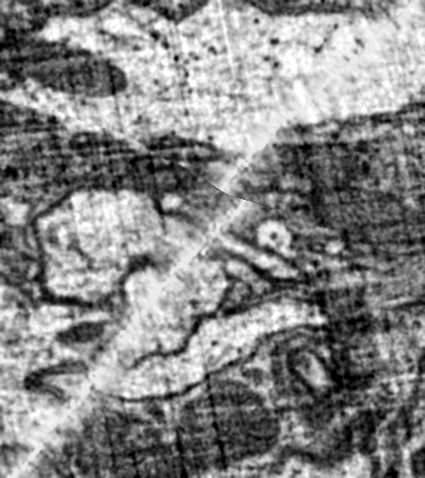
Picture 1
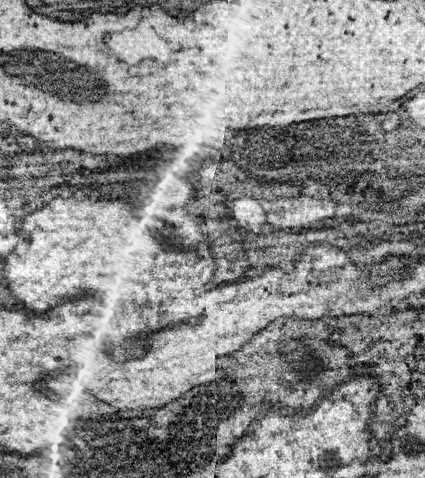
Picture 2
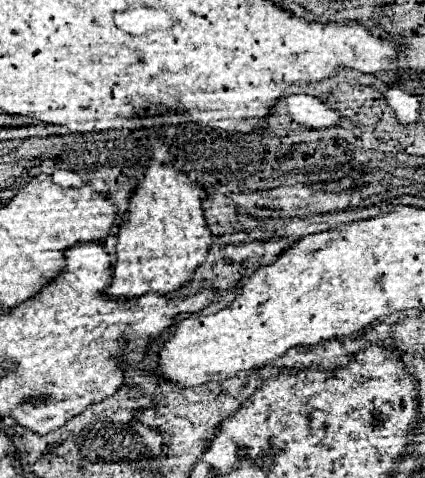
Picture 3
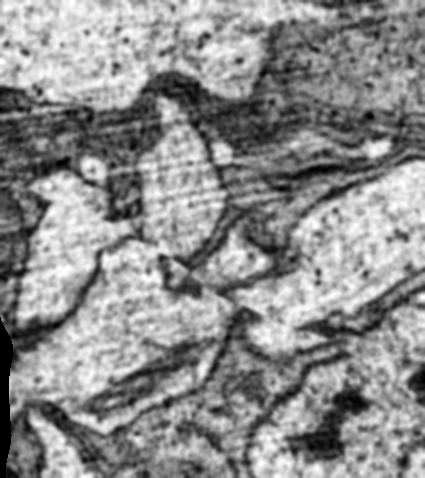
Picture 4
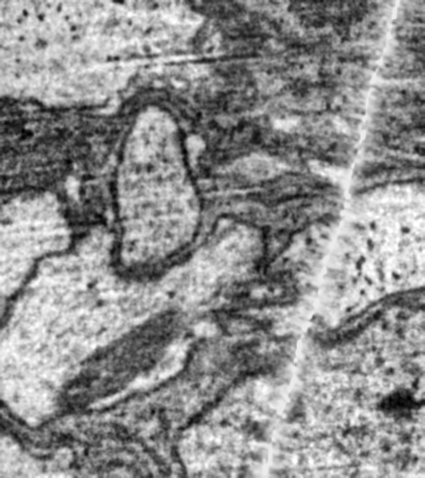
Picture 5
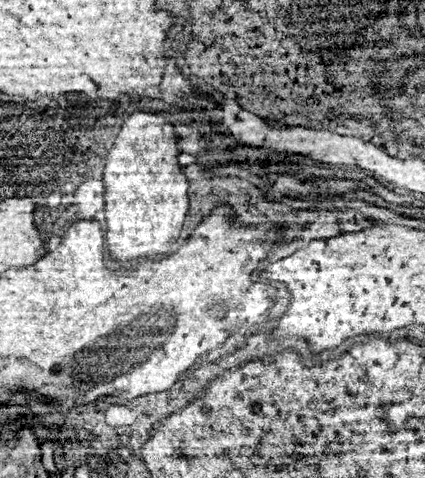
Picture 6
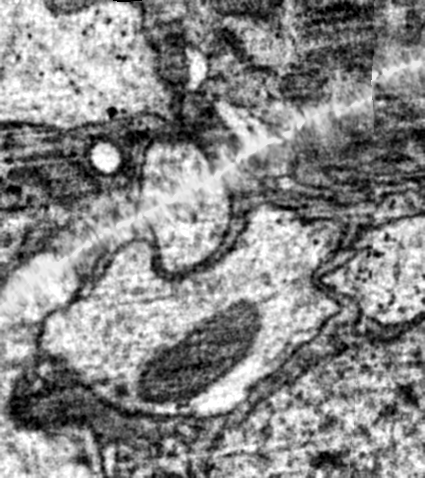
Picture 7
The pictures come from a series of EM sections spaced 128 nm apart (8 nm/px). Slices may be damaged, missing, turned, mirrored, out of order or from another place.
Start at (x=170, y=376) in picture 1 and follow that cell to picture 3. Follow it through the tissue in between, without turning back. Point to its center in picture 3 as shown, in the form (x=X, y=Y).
(x=329, y=286)

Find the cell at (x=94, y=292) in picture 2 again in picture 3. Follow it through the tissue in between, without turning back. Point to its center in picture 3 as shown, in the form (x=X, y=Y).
(x=27, y=241)

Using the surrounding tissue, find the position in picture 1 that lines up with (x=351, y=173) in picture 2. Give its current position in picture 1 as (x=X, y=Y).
(x=342, y=182)

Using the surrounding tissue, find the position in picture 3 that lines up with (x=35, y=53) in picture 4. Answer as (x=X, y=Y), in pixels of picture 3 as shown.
(x=25, y=62)

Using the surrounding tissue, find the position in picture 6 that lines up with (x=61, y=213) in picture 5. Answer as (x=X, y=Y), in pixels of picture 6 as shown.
(x=46, y=218)

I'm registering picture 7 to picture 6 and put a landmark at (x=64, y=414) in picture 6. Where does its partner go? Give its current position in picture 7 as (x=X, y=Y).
(x=129, y=445)

